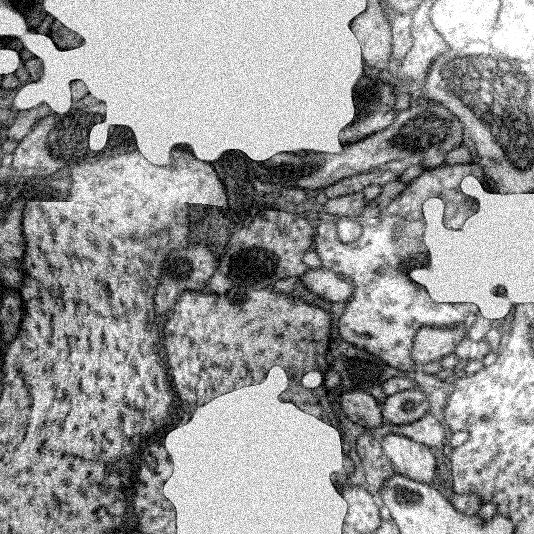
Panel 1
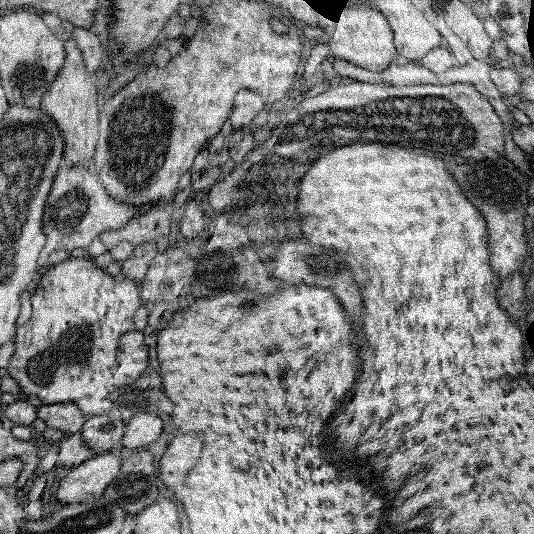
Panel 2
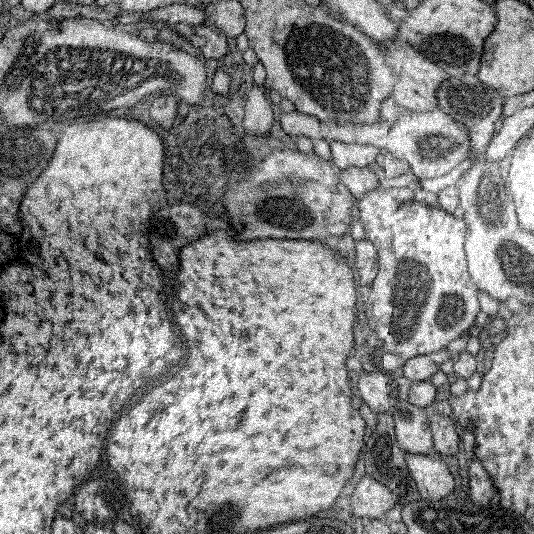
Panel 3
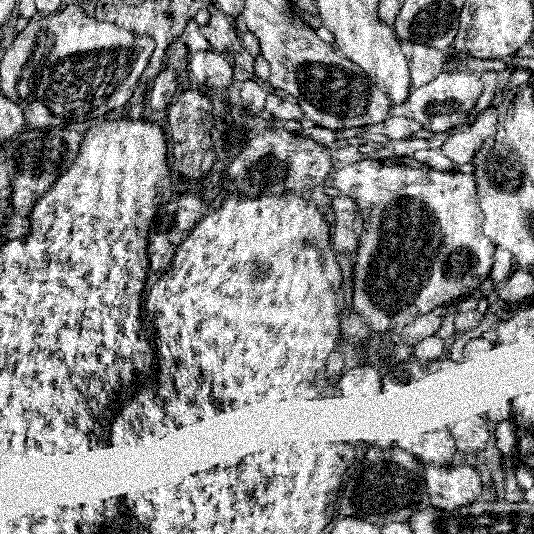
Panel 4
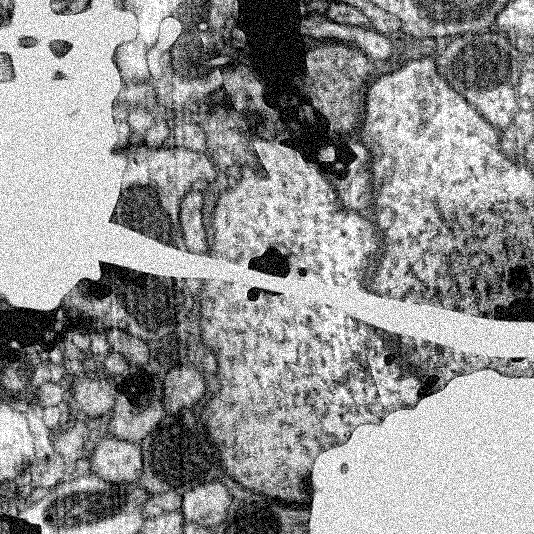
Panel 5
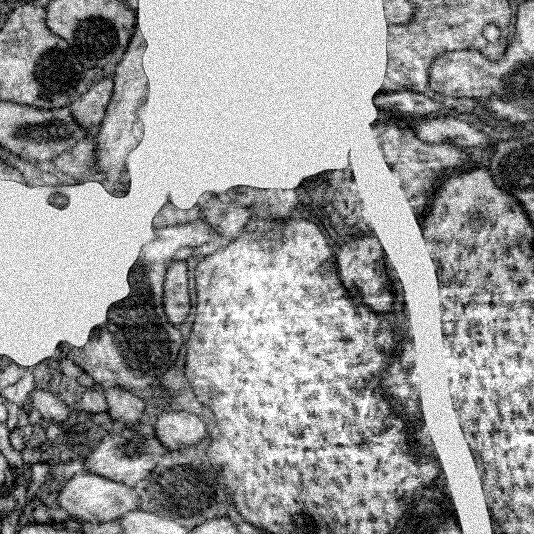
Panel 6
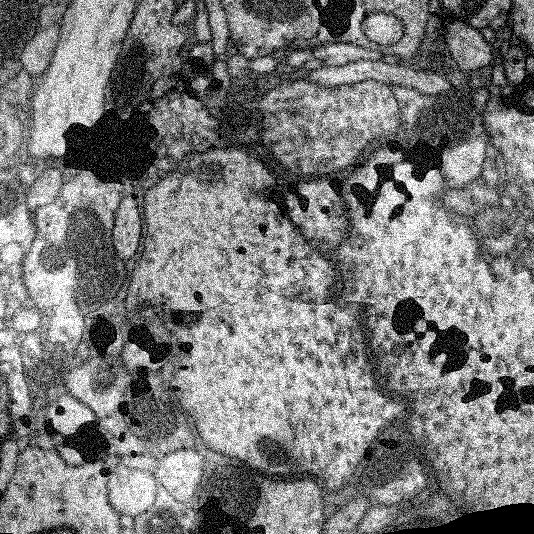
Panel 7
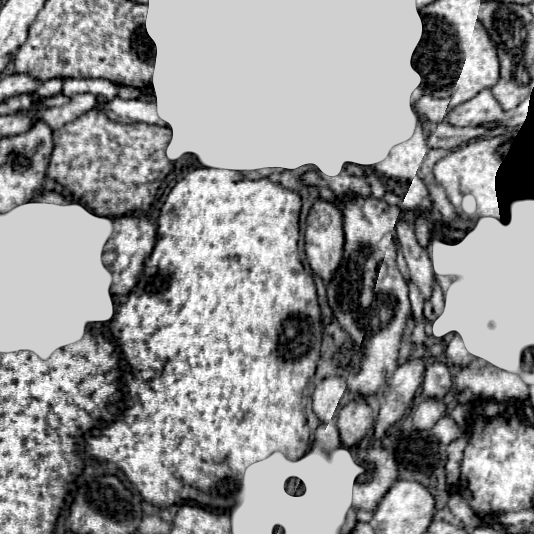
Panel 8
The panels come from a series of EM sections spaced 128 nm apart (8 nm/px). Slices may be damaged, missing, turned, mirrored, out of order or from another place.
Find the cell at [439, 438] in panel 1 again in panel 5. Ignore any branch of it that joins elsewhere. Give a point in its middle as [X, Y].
[98, 398]

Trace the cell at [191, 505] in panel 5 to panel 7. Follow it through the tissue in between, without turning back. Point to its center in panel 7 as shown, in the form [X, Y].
[181, 473]

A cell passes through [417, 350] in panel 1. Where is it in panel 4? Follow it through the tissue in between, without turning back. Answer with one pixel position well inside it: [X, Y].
[423, 327]

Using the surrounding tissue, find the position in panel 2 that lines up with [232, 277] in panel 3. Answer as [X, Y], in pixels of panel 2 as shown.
[286, 331]

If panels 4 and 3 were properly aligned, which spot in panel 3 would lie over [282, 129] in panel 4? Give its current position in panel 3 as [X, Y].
[294, 149]

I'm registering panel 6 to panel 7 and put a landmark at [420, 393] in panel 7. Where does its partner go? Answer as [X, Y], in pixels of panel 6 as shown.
[475, 447]

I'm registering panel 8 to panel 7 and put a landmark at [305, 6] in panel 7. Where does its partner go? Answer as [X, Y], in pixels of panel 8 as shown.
[134, 42]

